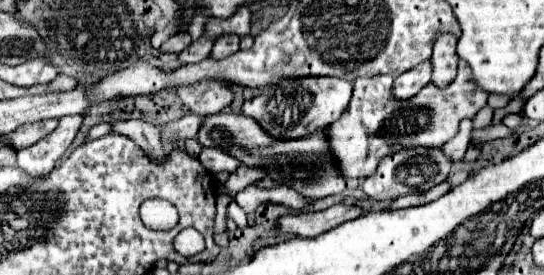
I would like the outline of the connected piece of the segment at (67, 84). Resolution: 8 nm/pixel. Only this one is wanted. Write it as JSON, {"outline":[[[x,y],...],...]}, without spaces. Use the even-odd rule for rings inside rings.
{"outline":[[[58,74],[50,84],[48,84],[50,90],[74,90],[76,88],[76,80],[70,78],[70,76],[64,76],[64,74]]]}

